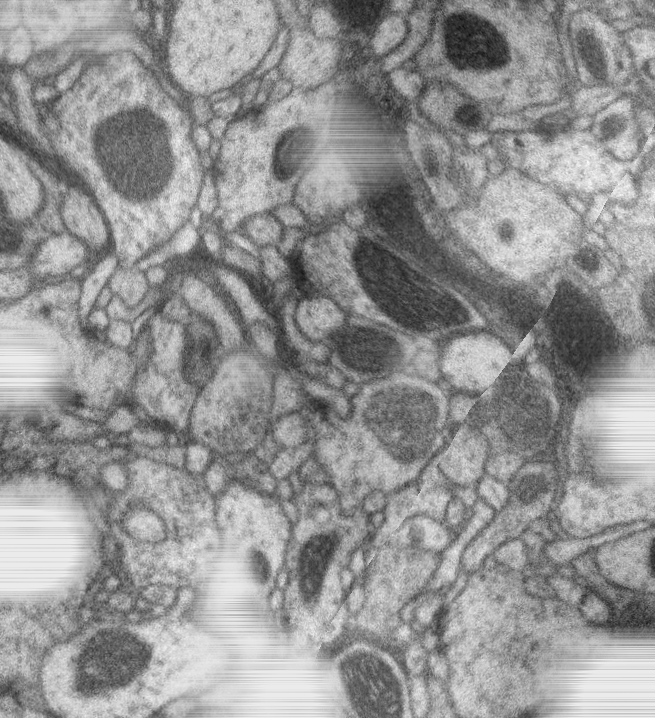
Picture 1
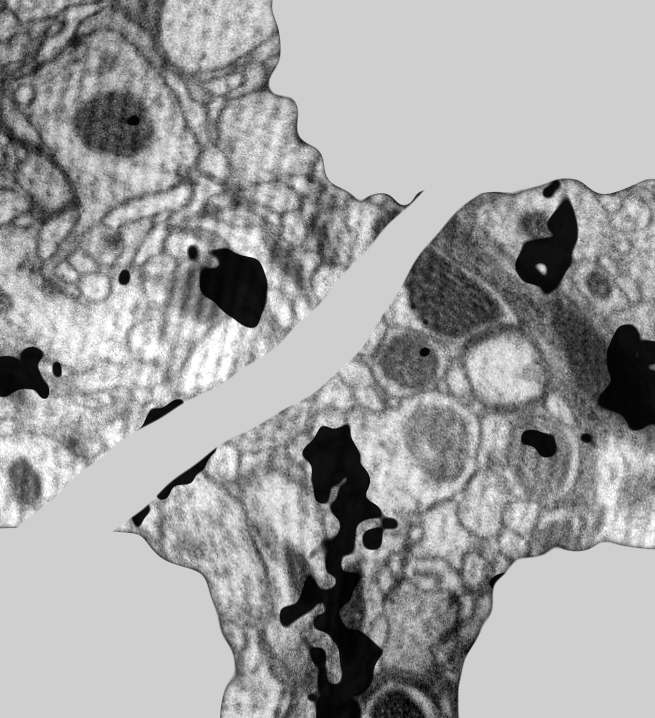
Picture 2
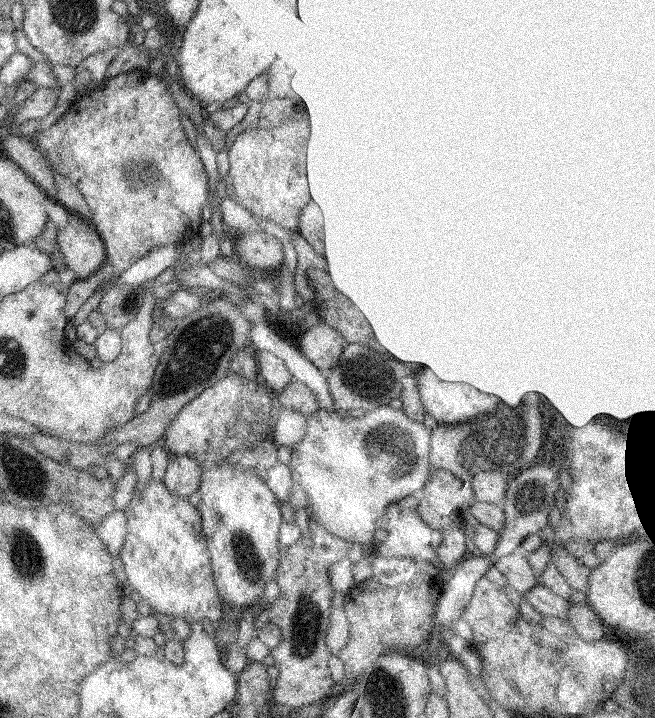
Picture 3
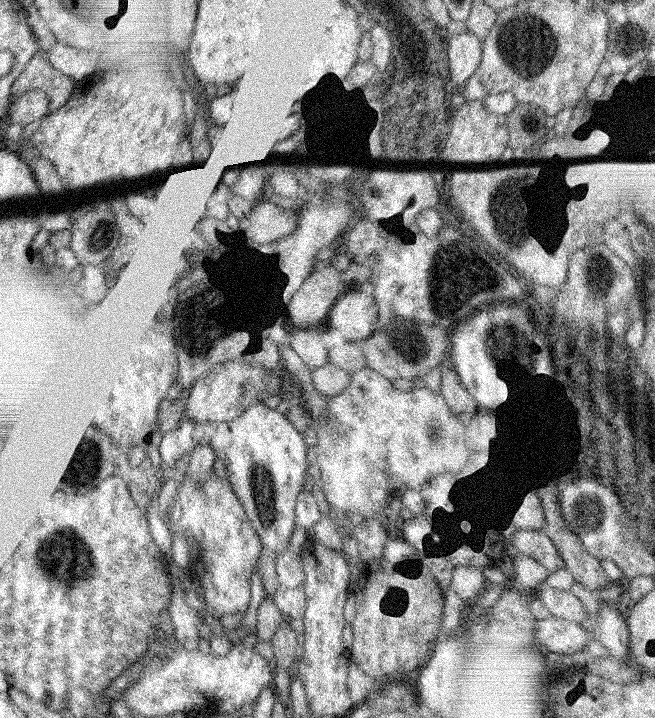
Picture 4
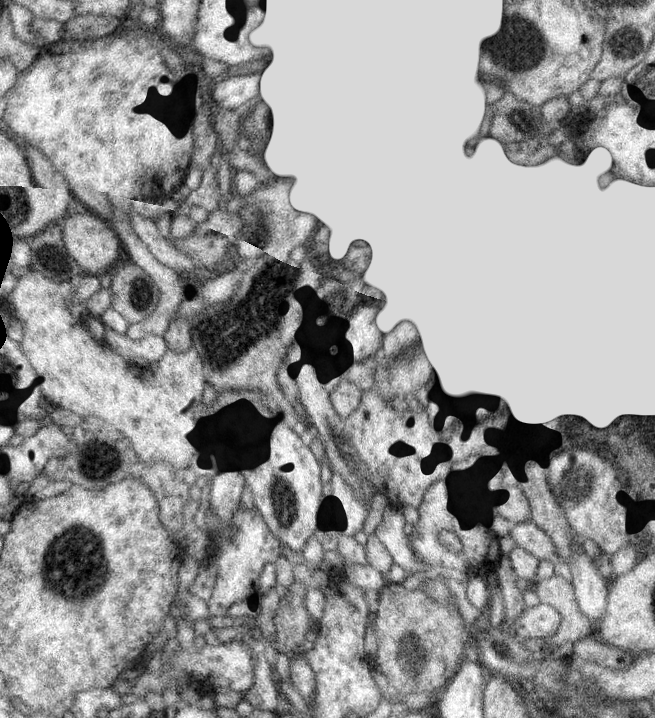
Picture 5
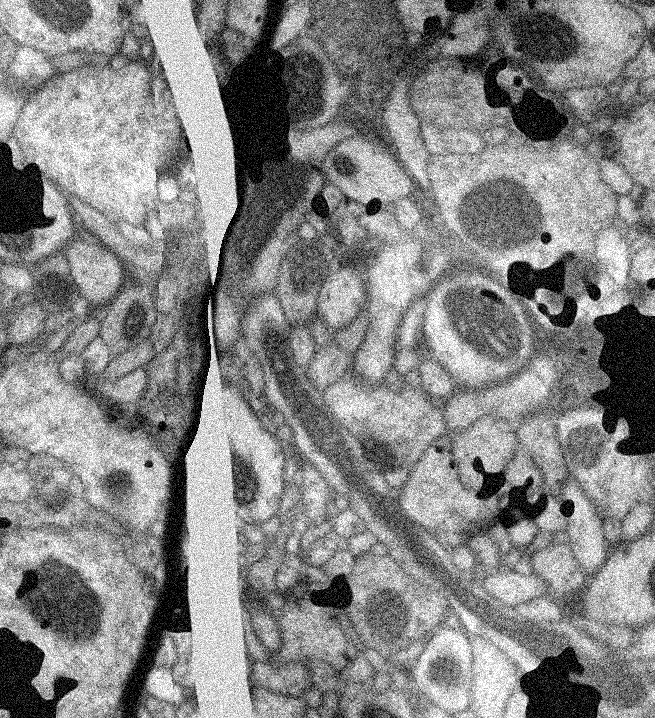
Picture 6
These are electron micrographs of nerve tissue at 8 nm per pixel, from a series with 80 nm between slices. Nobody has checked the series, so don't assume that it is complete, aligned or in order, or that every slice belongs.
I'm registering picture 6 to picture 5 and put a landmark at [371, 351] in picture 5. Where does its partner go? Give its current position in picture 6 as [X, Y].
[350, 310]

